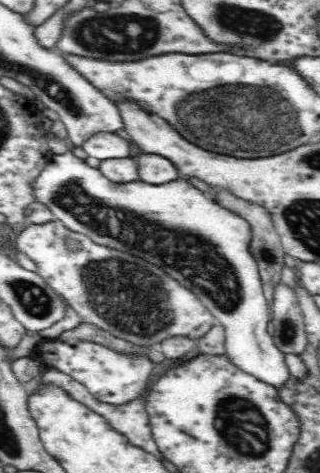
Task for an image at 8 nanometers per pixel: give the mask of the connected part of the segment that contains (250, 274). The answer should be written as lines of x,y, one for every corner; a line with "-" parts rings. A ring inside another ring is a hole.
67,151
56,154
44,171
33,181
34,201
44,204
70,231
96,237
106,235
106,241
94,239
100,245
108,245
132,255
138,255
150,263
162,265
164,271
170,273
184,287
192,289
199,301
214,315
218,323
224,325
226,335
226,351
228,359
242,371
258,378
271,387
280,389
290,377
290,371
284,361
284,354
277,348
271,334
268,333
268,321
271,318
270,303
265,299
261,275
257,261
249,251
252,233
249,222
232,210
222,209
220,205
208,201
204,192
190,185
184,177
174,181
163,182
162,185
146,183
142,180
132,182
115,182
106,179
98,168
91,167
86,160
74,156

